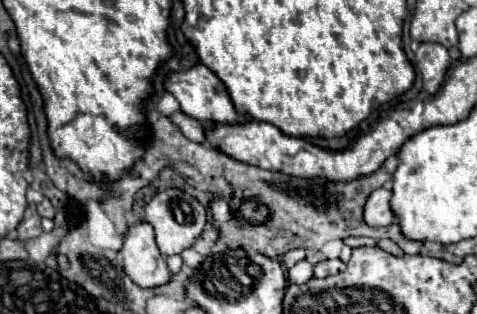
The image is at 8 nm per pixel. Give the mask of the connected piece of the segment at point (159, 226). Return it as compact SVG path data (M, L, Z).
M165 189L157 193L145 207L145 221L153 225L157 247L161 249L163 257L181 253L183 249L191 247L195 239L203 233L207 225L207 211L205 207L191 195L183 193L181 189Z

